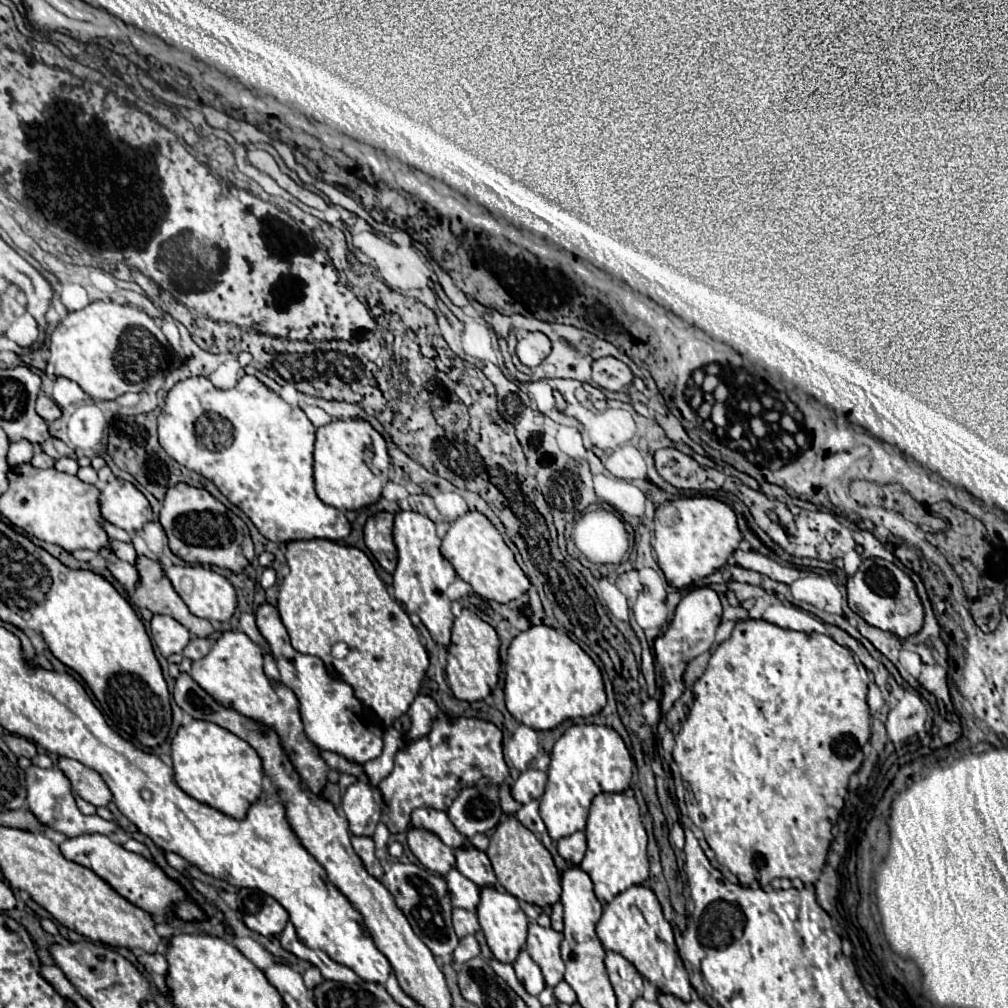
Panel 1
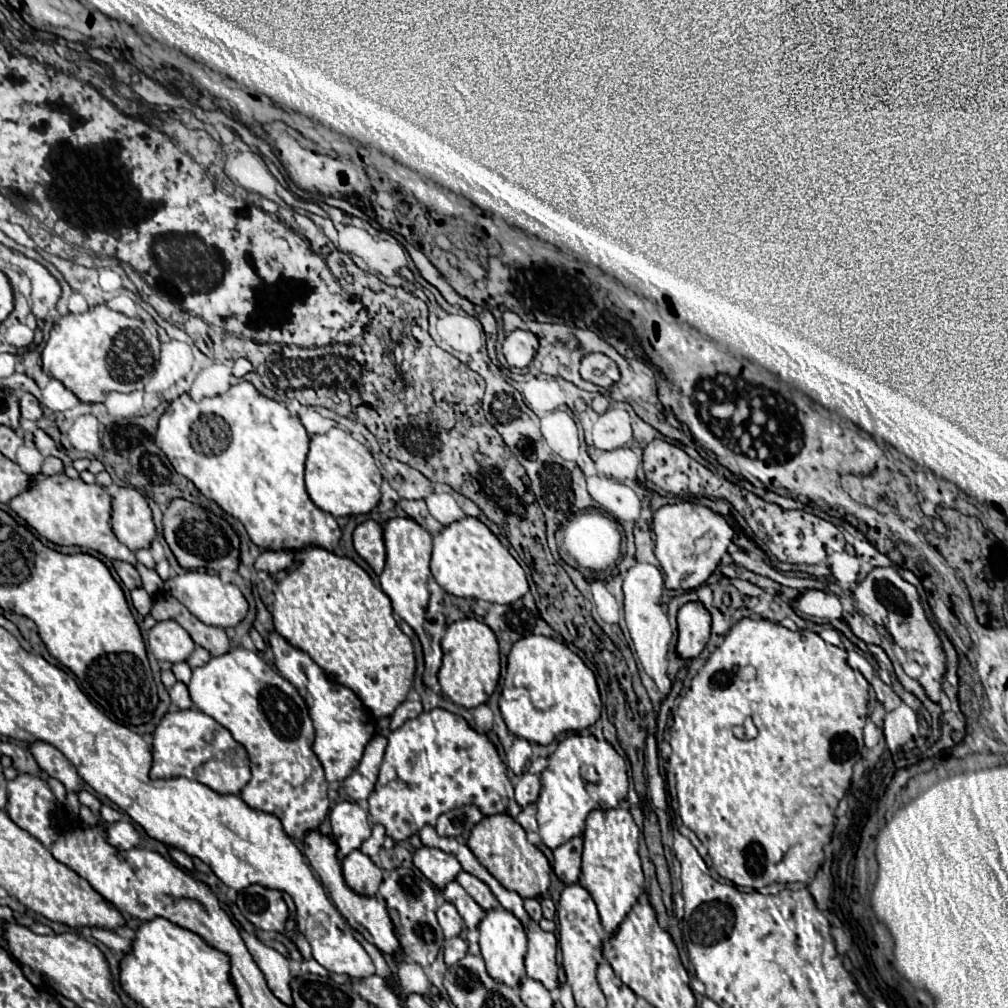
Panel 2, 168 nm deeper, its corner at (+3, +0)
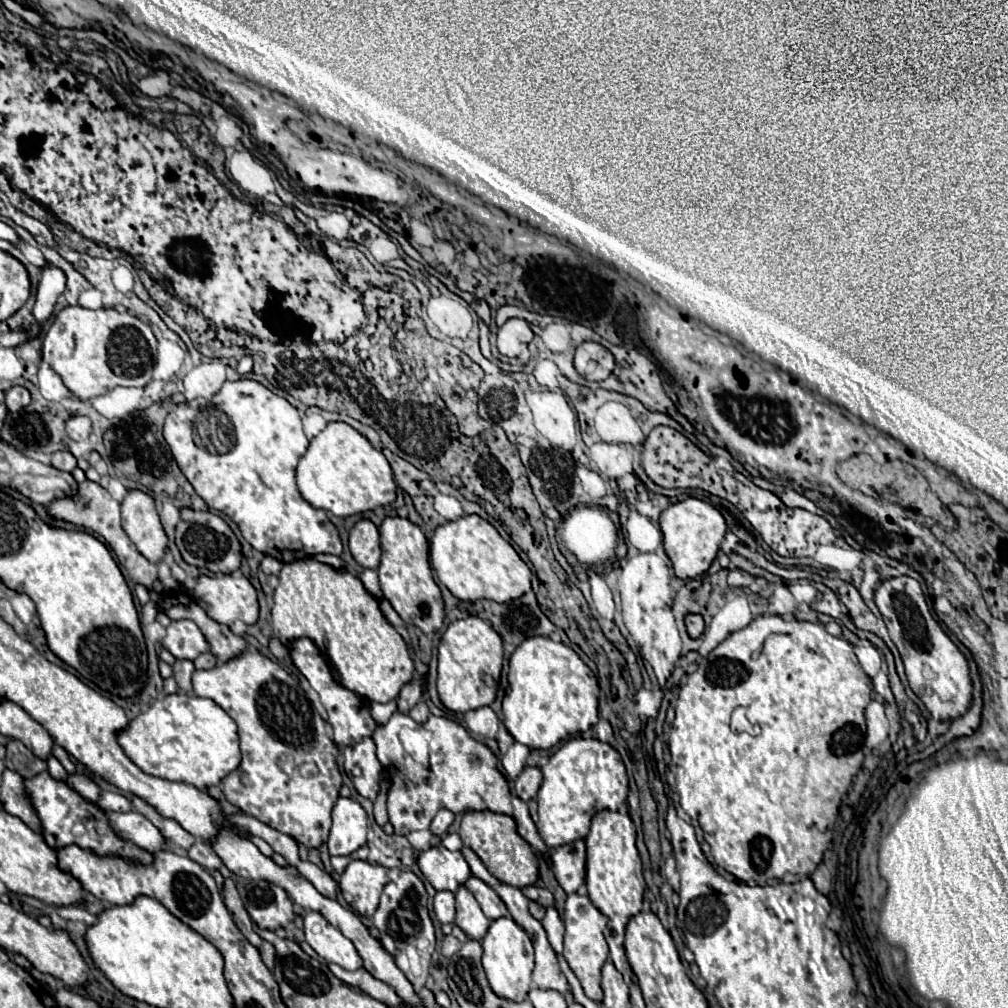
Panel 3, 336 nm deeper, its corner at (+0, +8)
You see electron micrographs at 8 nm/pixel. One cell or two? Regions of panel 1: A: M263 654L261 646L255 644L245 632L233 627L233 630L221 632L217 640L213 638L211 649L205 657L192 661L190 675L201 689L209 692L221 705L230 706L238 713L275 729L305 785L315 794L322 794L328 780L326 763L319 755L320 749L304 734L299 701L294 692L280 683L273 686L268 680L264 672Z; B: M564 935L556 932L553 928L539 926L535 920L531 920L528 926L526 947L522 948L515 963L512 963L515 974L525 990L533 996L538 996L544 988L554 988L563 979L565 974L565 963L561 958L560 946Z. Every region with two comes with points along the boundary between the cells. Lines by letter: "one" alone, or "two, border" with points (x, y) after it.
A: one
B: two, border (526, 946), (530, 957), (540, 969), (546, 985)

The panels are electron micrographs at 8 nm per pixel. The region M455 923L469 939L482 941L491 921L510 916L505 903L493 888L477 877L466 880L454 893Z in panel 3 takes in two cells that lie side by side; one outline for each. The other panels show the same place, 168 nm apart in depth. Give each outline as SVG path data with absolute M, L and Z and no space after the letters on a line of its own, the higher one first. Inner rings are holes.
M471 875L471 877L466 880L464 886L473 893L483 913L490 920L493 921L497 918L510 916L505 903L502 902L501 898L498 898L495 890L479 878Z
M461 885L454 893L456 900L455 923L469 939L482 941L491 921L479 906L473 893Z

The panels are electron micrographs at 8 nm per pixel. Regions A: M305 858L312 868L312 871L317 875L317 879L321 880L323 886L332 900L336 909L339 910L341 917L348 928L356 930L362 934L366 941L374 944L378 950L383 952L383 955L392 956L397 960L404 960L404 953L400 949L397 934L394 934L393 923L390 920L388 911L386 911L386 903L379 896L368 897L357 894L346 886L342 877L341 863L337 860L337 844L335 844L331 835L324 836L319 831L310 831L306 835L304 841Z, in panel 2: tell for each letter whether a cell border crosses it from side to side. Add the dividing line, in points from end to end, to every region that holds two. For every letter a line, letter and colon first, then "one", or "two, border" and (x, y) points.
A: one

